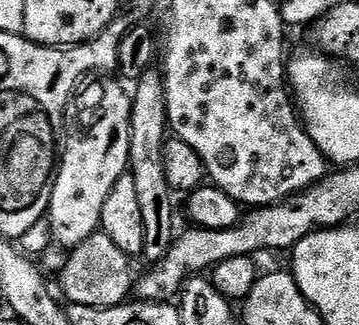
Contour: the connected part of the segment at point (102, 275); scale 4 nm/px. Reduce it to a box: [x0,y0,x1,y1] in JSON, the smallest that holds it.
[62,231,132,309]

